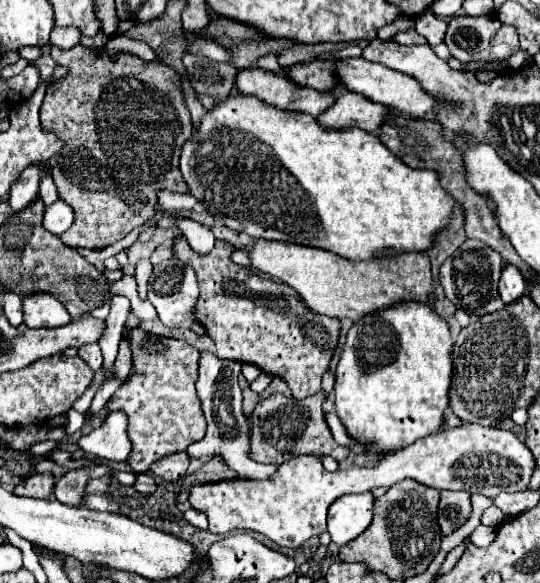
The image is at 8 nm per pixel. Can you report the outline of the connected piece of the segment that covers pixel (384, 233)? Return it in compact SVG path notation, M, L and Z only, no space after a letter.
M231 93L227 99L217 101L211 111L205 113L201 119L199 127L193 131L191 139L185 141L183 151L181 151L181 173L185 183L189 185L189 193L207 207L207 211L215 217L221 219L225 227L233 231L247 233L255 239L275 239L275 241L291 241L291 243L301 243L301 245L311 245L319 247L325 251L331 251L335 255L341 255L351 261L365 261L373 257L383 257L385 251L391 251L387 255L395 255L401 251L425 251L431 247L433 233L439 231L441 227L449 225L451 209L453 209L453 199L445 193L445 189L437 181L437 173L429 169L411 169L403 161L399 161L381 141L379 135L375 133L365 133L357 127L353 129L325 129L317 125L317 119L309 113L291 113L285 109L277 109L265 101L261 101L255 95L241 95L241 93Z

